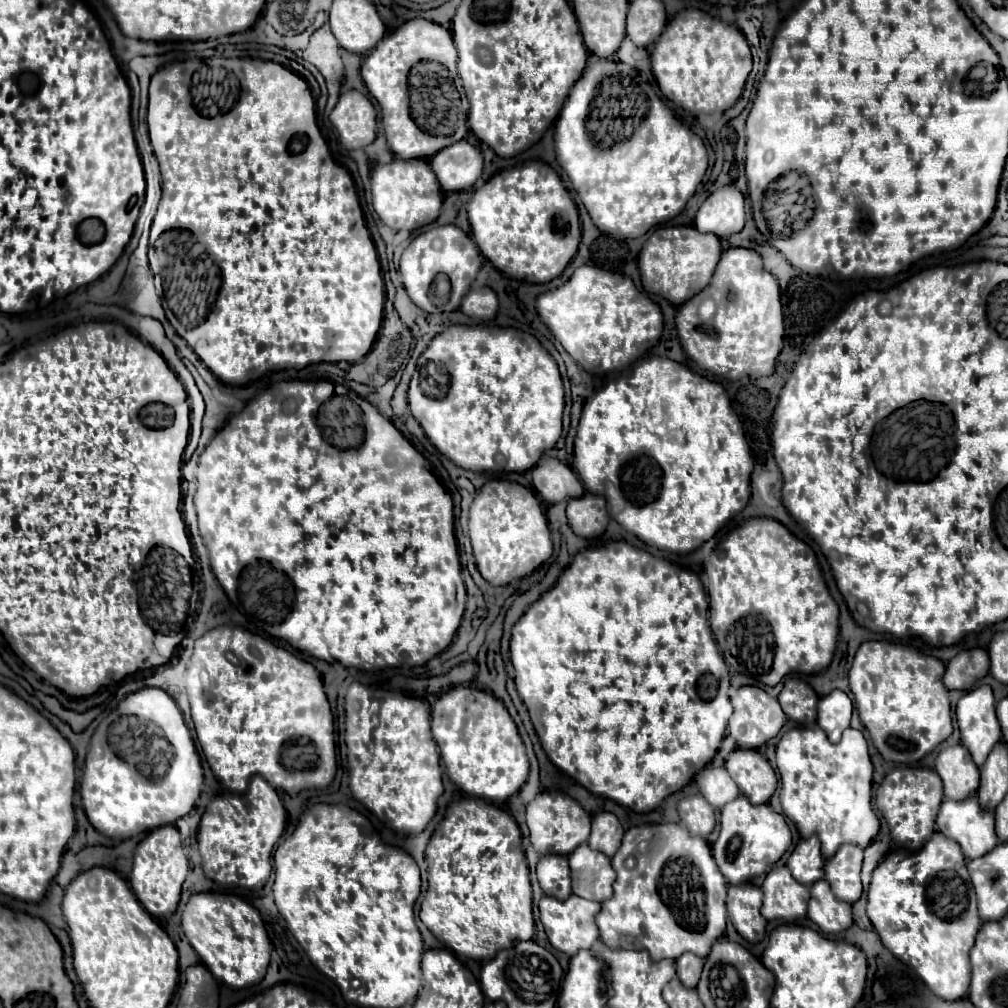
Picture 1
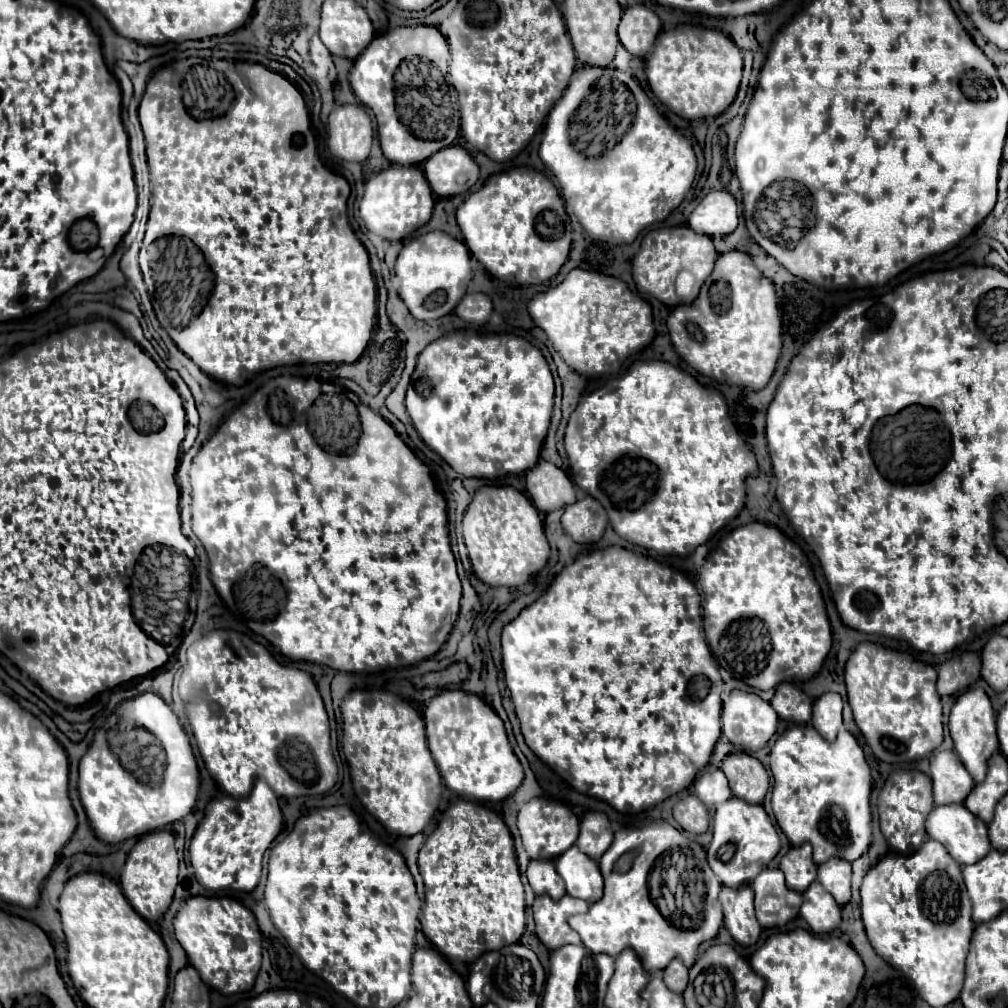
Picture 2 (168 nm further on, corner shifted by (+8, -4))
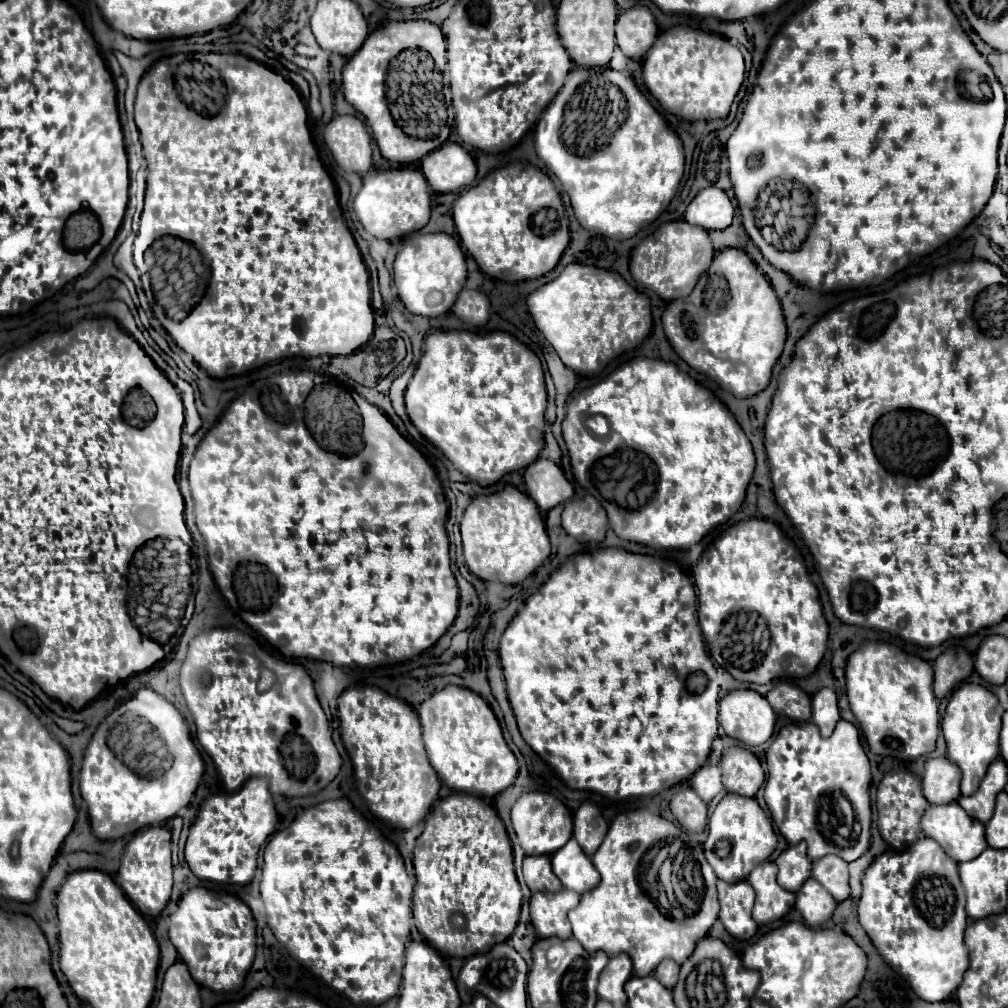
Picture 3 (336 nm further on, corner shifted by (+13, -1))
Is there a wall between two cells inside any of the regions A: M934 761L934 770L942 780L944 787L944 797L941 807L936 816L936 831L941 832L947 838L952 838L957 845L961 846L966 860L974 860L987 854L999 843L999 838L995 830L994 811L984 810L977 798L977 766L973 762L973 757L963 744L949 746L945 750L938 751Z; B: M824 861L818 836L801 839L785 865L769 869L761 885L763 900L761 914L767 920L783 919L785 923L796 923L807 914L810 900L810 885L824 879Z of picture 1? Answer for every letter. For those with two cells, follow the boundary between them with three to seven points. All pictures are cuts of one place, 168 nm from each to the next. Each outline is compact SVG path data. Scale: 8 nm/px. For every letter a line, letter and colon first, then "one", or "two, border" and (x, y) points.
A: two, border (975, 795), (969, 794), (959, 800), (945, 798)
B: two, border (786, 864), (790, 873), (798, 881), (809, 887)

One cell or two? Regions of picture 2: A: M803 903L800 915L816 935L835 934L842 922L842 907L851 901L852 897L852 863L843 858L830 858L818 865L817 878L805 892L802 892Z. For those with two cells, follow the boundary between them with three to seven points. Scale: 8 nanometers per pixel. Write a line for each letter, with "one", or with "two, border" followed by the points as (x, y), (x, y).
A: two, border (816, 878), (822, 887), (842, 906)

